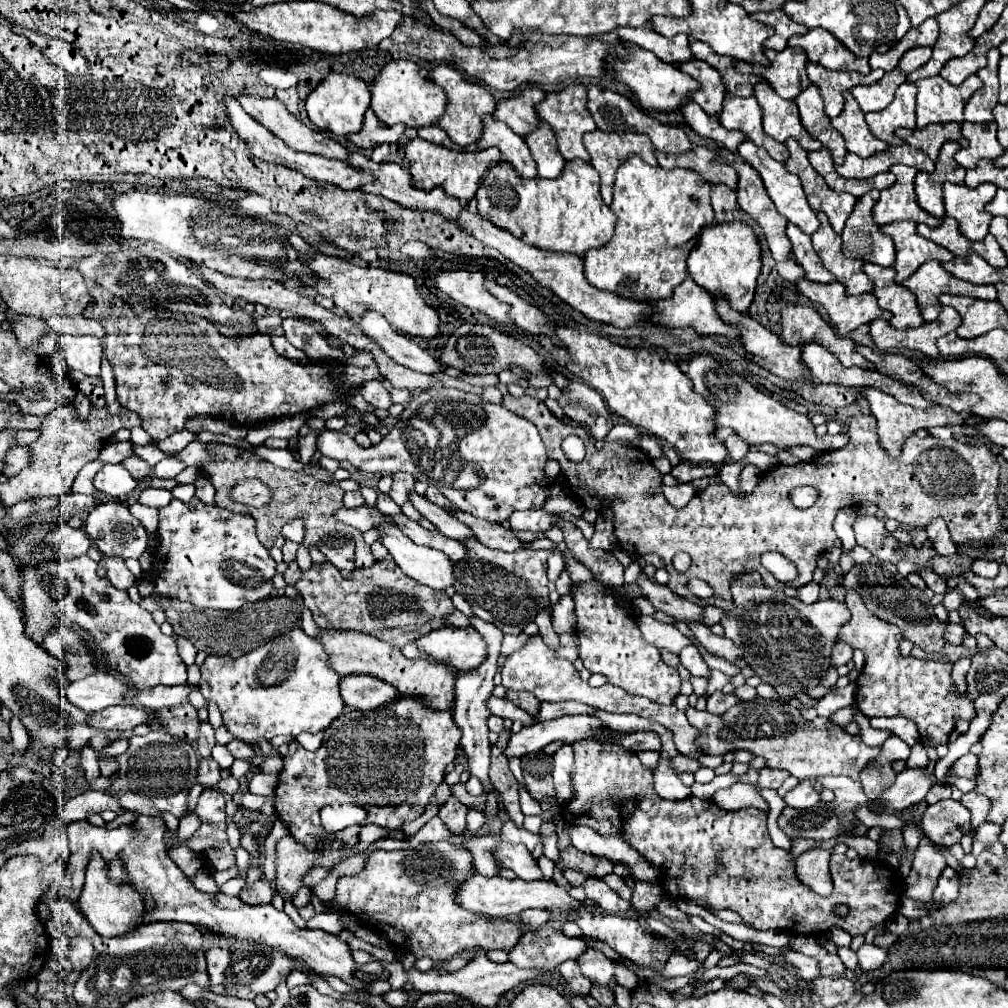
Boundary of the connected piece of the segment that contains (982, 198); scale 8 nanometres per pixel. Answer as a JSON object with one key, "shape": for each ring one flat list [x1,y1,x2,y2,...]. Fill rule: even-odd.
{"shape":[[946,182,942,190,946,216,958,222,962,236,970,240,984,240,984,236,988,234,988,224,992,220,992,214,988,214,984,206,994,198,998,188,994,184,968,188,964,184]]}

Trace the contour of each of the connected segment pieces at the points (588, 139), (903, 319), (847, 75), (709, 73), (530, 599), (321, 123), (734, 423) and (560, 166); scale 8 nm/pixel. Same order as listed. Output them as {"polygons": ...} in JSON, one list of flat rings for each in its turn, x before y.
{"polygons":[[[600,130,584,136,584,146,592,156,592,166,600,174,600,192,606,204,612,202,614,174,620,162,626,162,630,156,640,156,650,166,658,166,654,156,654,146,644,134,604,134]],[[864,264,862,270,868,274,868,278,874,282,872,294,878,298,878,306,882,310,892,312,890,324,898,330,906,328,918,328,924,324,924,318,916,306,914,294,904,288,902,284,896,284,894,276,896,272,892,268,882,268,878,264]],[[812,62,806,66,806,72,810,82,818,86,820,96,824,100,824,112,830,118,836,118,842,112,842,106,844,106,842,92,860,84,860,78,862,78,862,74,858,72,832,72]],[[702,60,682,62,682,66,678,66,678,68,700,82,700,88,694,94,690,94,688,100,700,104,700,108,706,114,716,116,722,110,722,102,724,102,724,96,726,96,726,88,722,84,718,70,714,70,712,66,708,66]],[[474,538,464,540,464,546,468,548,468,556,454,568,454,588,460,596,466,598,478,618,494,622,506,634,520,634,526,624,534,622,534,614,538,614,542,606,546,606,546,610,552,614,546,576,546,560,552,550,522,548,516,552,502,552,492,550]],[[328,74,308,96,306,112,308,118,322,130,330,130,336,136,348,136,362,128,364,112,370,106,368,84,352,74]],[[694,356,688,366,690,366,688,376,694,382,694,390,706,396,706,402,710,402,718,412,716,426,732,428,748,444,774,444,780,450,792,446,812,446,816,448,816,452,822,454,828,450,842,448,848,442,848,434,836,434,836,436,826,434,824,438,818,438,808,416,798,414,786,408,782,402,774,400,770,394,756,390,752,384,734,374,728,366,716,362,712,356]],[[540,122,538,128,526,136,526,144,538,164,538,176,542,178,558,178,564,170,566,160,562,158,556,142,556,134,550,124]]]}

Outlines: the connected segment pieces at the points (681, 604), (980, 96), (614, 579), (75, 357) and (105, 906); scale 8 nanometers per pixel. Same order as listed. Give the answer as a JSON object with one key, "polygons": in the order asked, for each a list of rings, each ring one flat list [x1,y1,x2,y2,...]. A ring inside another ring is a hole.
{"polygons":[[[642,576,636,582,640,584,642,592,654,604,656,610,660,610,676,620,684,620,684,622,700,622,704,618,704,608,700,604,688,602,686,598,674,594,668,586,652,584,650,580,646,580]],[[998,48,988,50,986,54,986,68,978,70,978,76,982,78,984,86,968,100,964,116,966,122,974,122,974,124,984,124,984,122,992,122,992,108,998,104,998,60,1000,60,1000,52]],[[556,516,556,524,564,532,564,542,568,546,568,552,574,554,578,562,588,566,596,580,600,580,608,588,620,588,624,584,624,566,616,560,612,552,594,550,582,536,580,528,574,526,572,522,564,522]],[[60,334,57,346,72,370,86,376,100,376,100,360,104,350,100,338]],[[96,852,92,854,88,870,86,870,86,884,84,884,82,896,78,900,78,908,100,936,122,936,144,924,142,922,144,906,142,906,140,894,130,886,110,882,110,878,106,876,106,870,104,870,104,860]]]}

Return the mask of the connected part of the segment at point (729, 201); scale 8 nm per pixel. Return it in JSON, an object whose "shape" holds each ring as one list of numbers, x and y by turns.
{"shape":[[716,184,712,188,712,206,714,206,714,212,716,212,716,222,718,224,732,222,734,220,734,212,738,208,736,192,726,188,726,186,722,186,722,184]]}

